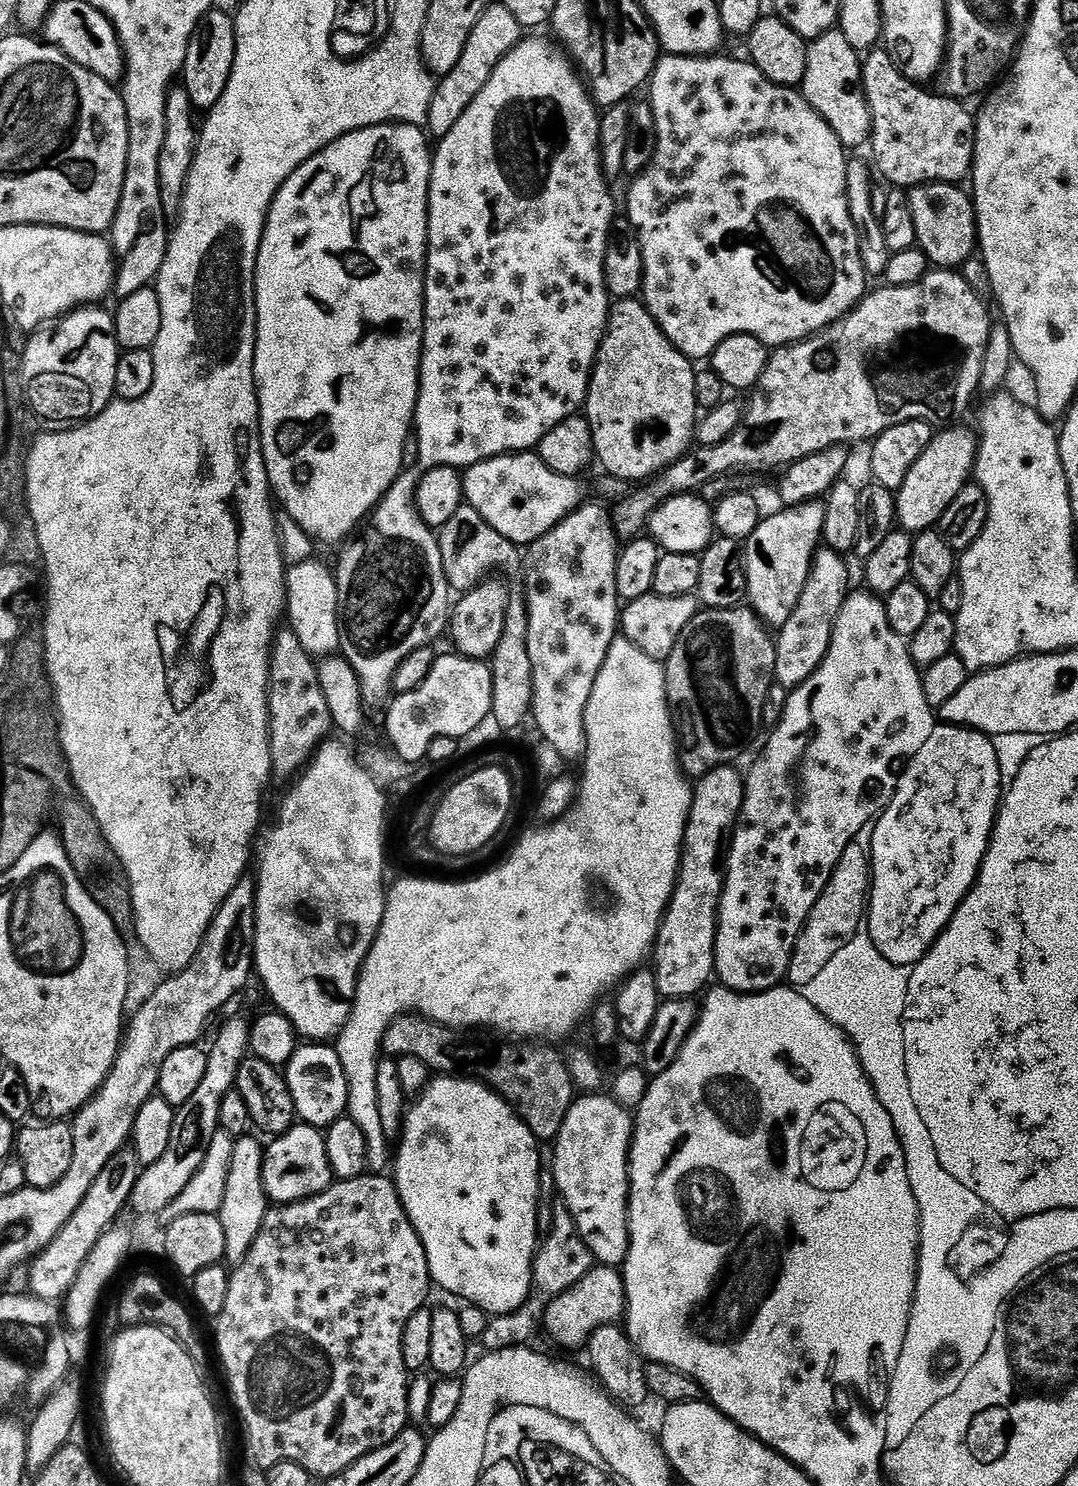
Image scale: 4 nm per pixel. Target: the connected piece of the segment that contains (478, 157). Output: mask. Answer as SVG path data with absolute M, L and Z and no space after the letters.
M521 39L502 62L494 70L490 82L482 86L478 98L470 102L466 114L458 118L458 123L454 125L454 130L450 134L439 137L435 145L432 158L432 177L428 187L428 265L424 267L424 353L420 359L420 397L416 400L416 418L414 421L414 436L419 445L421 462L419 467L427 470L429 468L458 468L467 469L469 466L489 460L495 456L506 456L518 452L526 452L535 449L540 443L540 439L554 426L558 426L566 418L577 415L585 407L588 399L588 383L592 380L592 369L596 367L596 355L600 349L600 344L604 341L604 333L608 331L608 314L610 311L610 297L606 278L604 277L604 263L606 262L606 250L608 242L613 235L612 219L616 216L616 204L612 201L612 192L608 189L610 184L609 177L604 175L604 162L600 158L600 117L598 105L590 91L589 85L576 73L574 65L568 61L569 53L565 51L559 43L548 40L528 40Z

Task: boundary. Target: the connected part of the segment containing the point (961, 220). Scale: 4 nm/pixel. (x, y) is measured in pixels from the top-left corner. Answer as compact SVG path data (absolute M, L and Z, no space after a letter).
M922 184L918 188L907 189L908 205L914 214L916 243L920 251L928 255L929 265L940 270L956 270L971 258L978 248L978 229L976 226L976 205L969 193L956 184Z

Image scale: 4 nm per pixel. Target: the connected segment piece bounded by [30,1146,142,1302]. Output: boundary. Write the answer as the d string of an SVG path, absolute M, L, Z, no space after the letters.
M131 1146L118 1150L118 1154L114 1154L114 1158L106 1162L106 1170L102 1170L102 1174L94 1178L94 1186L90 1186L90 1194L86 1194L82 1206L74 1210L70 1222L66 1222L66 1226L52 1240L50 1246L31 1261L31 1295L41 1296L43 1300L53 1302L63 1301L67 1297L72 1284L78 1278L78 1270L82 1270L86 1258L90 1258L90 1250L98 1246L98 1238L102 1238L102 1234L109 1232L115 1225L112 1223L119 1218L120 1211L129 1207L132 1191L141 1171L142 1166L138 1162L138 1154Z

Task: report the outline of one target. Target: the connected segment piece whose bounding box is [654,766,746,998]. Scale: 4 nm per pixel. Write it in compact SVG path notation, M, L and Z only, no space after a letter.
M736 766L715 768L710 770L710 774L699 777L694 784L692 809L684 831L684 850L680 854L680 874L676 877L676 889L664 913L664 921L660 923L654 949L657 990L664 998L699 997L709 987L708 979L713 979L716 970L716 921L720 919L720 899L724 893L726 841L735 833L744 811L746 780L738 769Z

